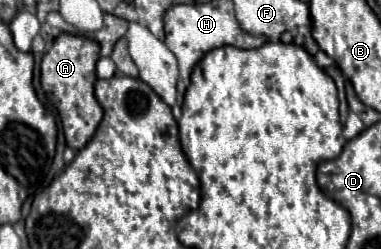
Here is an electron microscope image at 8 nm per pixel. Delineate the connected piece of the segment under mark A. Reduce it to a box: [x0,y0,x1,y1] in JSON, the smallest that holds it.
[41,34,103,150]

